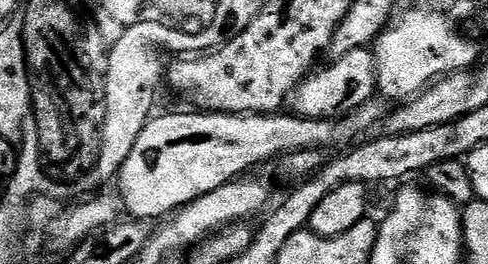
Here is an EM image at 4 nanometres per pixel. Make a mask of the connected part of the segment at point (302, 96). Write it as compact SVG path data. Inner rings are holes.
M356 48L338 57L330 69L310 75L293 92L289 104L298 115L313 120L336 119L361 108L376 93L376 60L370 49Z

